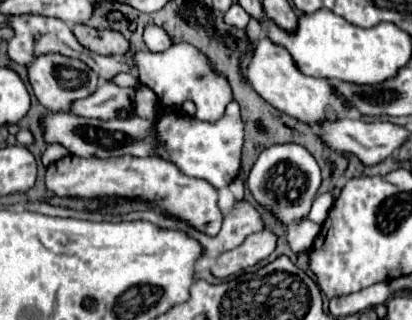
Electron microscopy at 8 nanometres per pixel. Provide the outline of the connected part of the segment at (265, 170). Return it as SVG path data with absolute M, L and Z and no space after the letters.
M295 142L271 144L269 148L263 150L263 154L259 154L255 164L251 166L245 184L249 186L249 192L255 198L255 202L263 210L271 212L285 226L287 230L285 238L287 238L289 248L295 254L307 252L321 230L319 224L309 220L309 210L321 186L321 168L317 160L313 158L313 154L305 146L295 144Z

